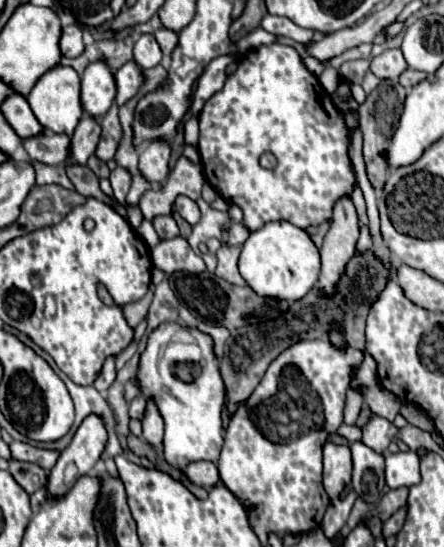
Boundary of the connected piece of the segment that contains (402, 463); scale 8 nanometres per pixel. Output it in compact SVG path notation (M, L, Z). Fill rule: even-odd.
M415 452L385 454L385 480L389 488L415 486L421 482L419 456Z

